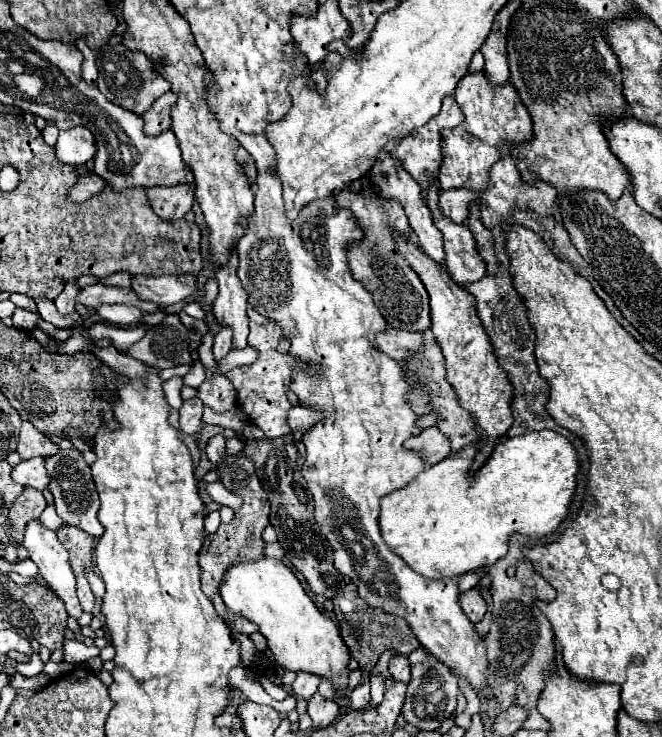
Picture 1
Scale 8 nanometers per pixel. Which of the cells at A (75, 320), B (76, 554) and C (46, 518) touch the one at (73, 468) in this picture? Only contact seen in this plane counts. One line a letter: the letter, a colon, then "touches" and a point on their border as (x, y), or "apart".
A: apart
B: touches (81, 529)
C: touches (58, 515)

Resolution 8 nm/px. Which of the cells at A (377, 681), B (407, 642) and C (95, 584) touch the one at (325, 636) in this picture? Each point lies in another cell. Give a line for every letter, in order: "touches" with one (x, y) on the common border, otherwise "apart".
A: apart
B: touches (340, 636)
C: apart

